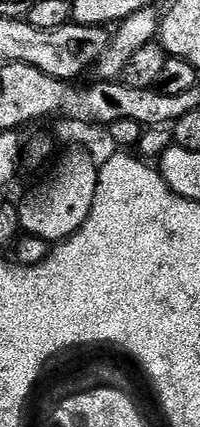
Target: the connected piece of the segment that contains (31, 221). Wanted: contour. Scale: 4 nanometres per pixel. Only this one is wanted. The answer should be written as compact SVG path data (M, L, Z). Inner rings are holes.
M84 148L68 149L48 180L38 183L17 203L21 229L51 244L61 243L82 228L91 213L98 185L99 163Z

